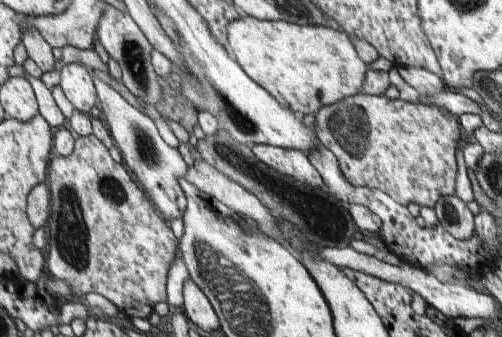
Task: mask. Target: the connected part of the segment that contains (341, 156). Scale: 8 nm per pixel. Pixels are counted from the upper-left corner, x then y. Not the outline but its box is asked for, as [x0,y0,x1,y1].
[313,92,461,207]

